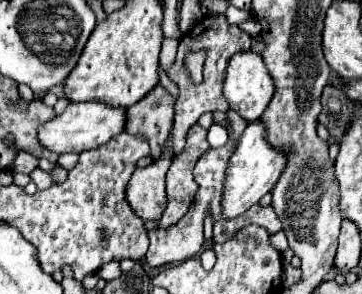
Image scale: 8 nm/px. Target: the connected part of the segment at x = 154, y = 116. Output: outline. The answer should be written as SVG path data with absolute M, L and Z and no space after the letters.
M157 87L151 95L145 95L139 103L127 109L125 131L129 135L141 135L151 147L153 161L159 159L163 143L173 125L173 99L169 91Z

